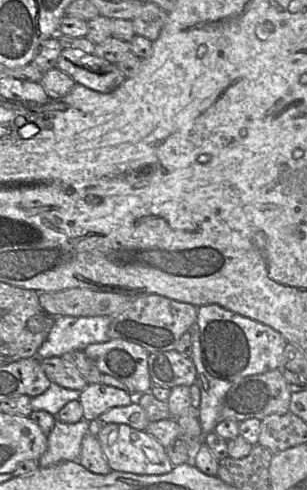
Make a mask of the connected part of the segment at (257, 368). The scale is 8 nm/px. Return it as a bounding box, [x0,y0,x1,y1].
[192,304,288,383]

